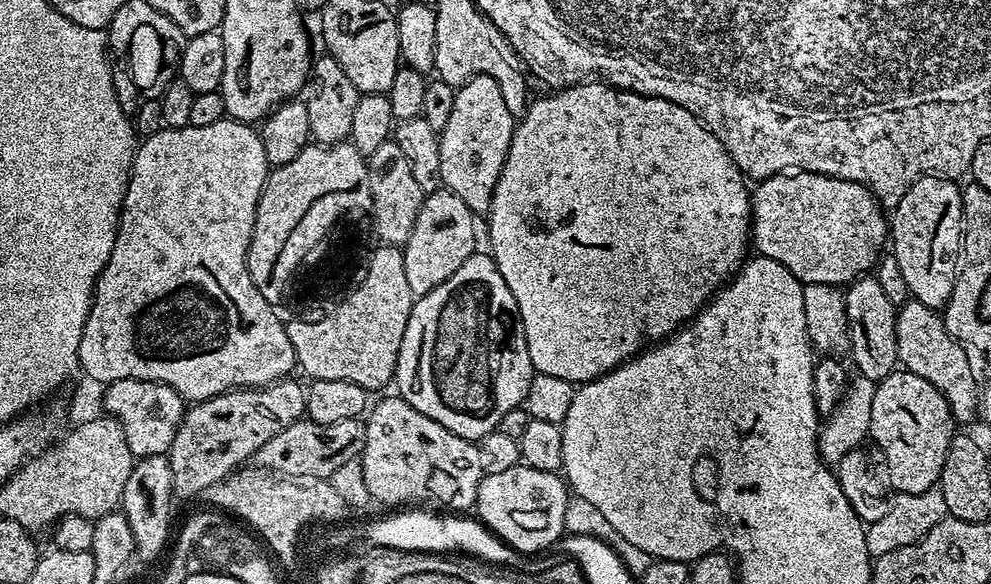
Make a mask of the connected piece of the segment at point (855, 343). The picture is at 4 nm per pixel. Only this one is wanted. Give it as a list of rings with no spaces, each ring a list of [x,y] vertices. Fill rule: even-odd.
[[[865,274],[843,289],[848,319],[847,351],[852,351],[856,372],[877,382],[898,368],[898,340],[896,338],[897,305],[886,298],[886,293],[873,275]]]

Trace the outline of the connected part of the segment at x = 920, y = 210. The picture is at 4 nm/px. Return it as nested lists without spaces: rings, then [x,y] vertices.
[[[923,176],[915,180],[902,194],[890,212],[890,255],[898,258],[898,267],[906,278],[909,297],[926,306],[940,310],[948,303],[954,290],[958,261],[962,256],[962,225],[964,223],[964,197],[955,179],[943,176]]]

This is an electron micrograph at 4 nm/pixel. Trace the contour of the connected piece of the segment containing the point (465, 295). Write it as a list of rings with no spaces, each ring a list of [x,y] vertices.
[[[473,254],[470,258],[466,258],[466,262],[462,262],[462,266],[458,270],[454,270],[454,274],[450,274],[450,278],[446,278],[446,282],[442,282],[442,286],[430,290],[430,294],[419,297],[413,303],[410,322],[406,322],[406,334],[402,334],[402,346],[398,350],[394,377],[394,388],[400,399],[410,406],[414,406],[414,410],[418,410],[418,414],[426,414],[426,418],[434,418],[434,422],[438,422],[438,426],[446,426],[446,430],[473,442],[483,441],[483,436],[488,436],[491,432],[495,433],[499,429],[502,418],[510,410],[521,407],[525,403],[534,375],[530,362],[530,350],[526,346],[522,318],[518,314],[518,302],[514,302],[514,294],[510,294],[510,286],[506,286],[506,278],[502,278],[502,274],[498,274],[498,266],[492,260],[491,255],[480,255]]]

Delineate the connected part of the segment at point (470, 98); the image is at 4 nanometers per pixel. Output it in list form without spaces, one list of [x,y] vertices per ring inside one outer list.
[[[475,76],[456,89],[450,122],[446,122],[446,130],[438,134],[441,178],[443,187],[458,194],[473,214],[487,213],[492,205],[494,190],[504,169],[516,126],[517,121],[510,110],[506,110],[502,86],[498,86],[494,78]]]

